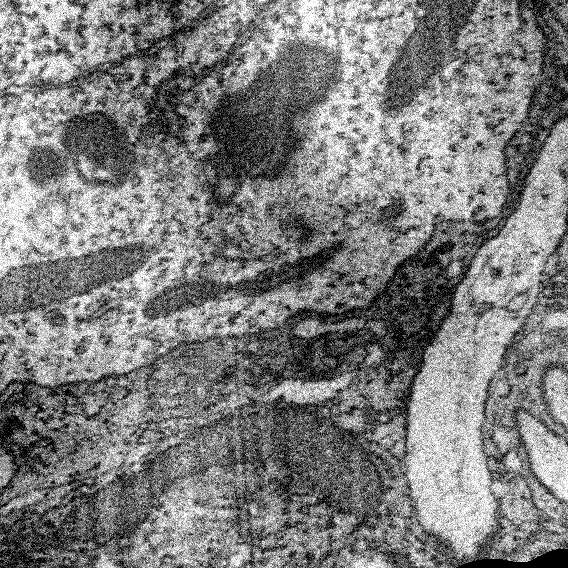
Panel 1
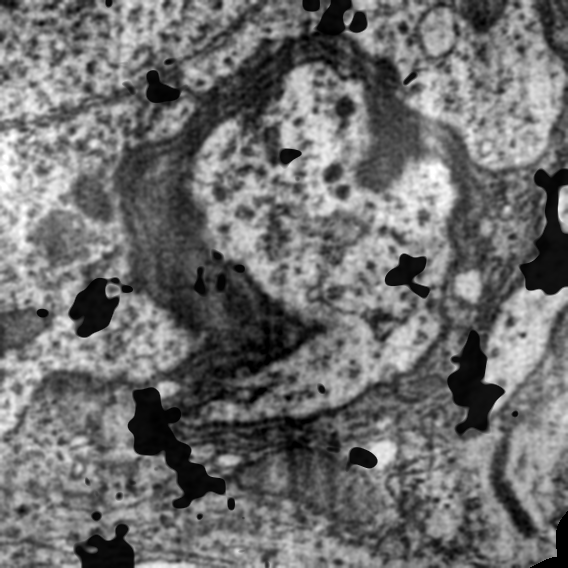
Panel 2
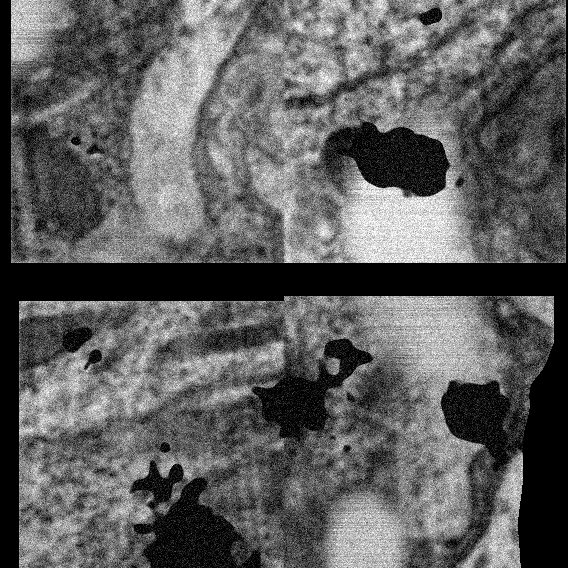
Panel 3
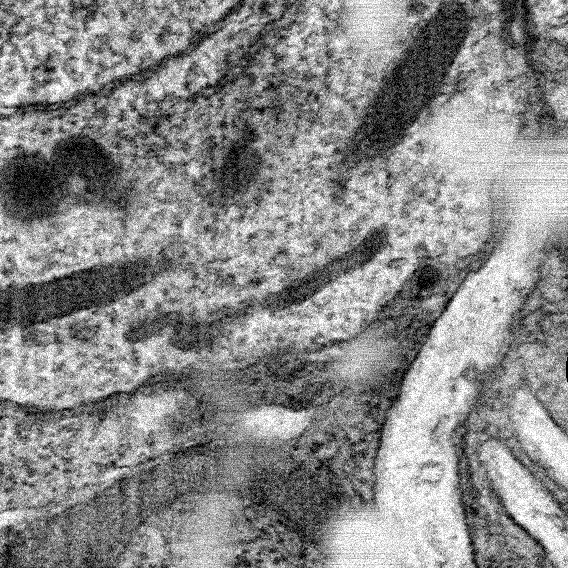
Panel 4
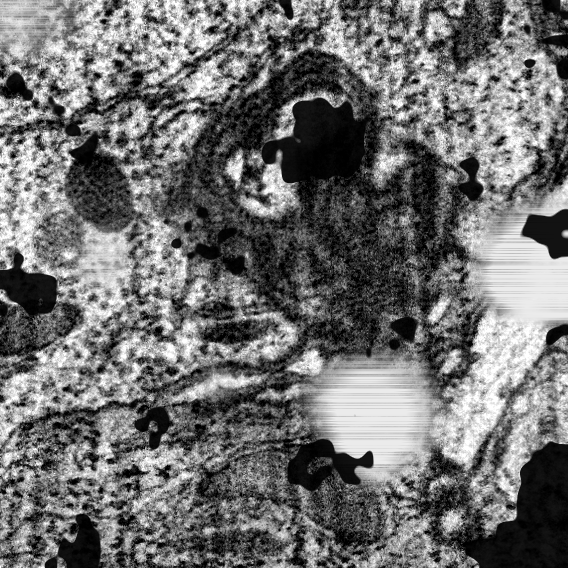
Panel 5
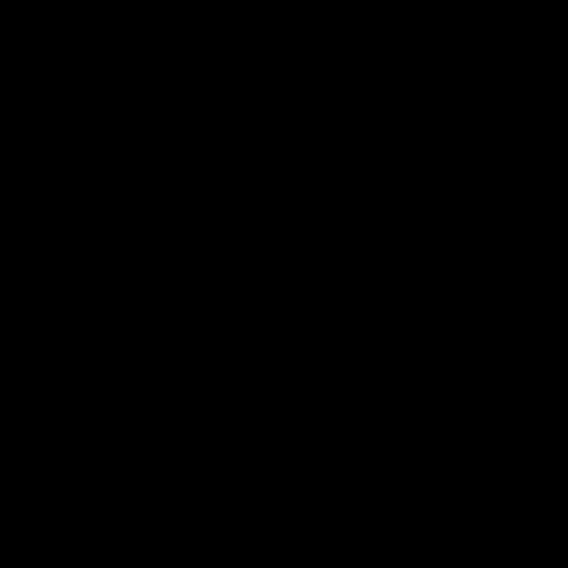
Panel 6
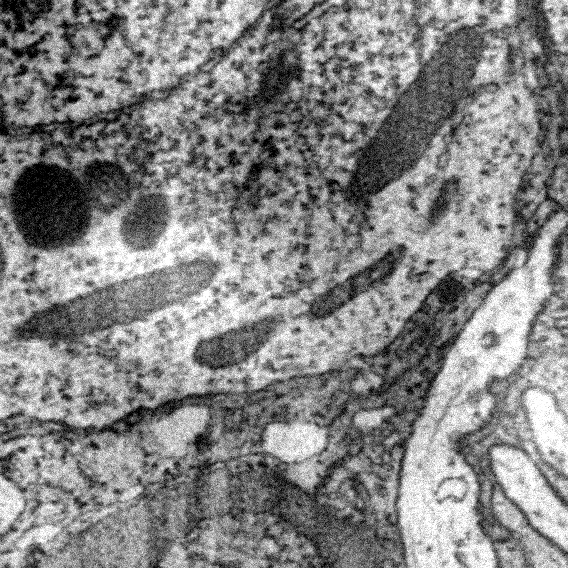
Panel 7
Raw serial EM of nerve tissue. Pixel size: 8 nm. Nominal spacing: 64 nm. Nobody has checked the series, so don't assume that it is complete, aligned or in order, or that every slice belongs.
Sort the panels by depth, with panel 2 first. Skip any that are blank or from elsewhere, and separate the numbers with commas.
2, 5, 3, 1, 4, 7

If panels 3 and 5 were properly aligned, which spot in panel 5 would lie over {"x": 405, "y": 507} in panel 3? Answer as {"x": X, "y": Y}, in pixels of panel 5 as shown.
{"x": 445, "y": 231}

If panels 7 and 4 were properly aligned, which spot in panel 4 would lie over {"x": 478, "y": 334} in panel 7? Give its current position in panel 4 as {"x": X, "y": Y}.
{"x": 455, "y": 321}

